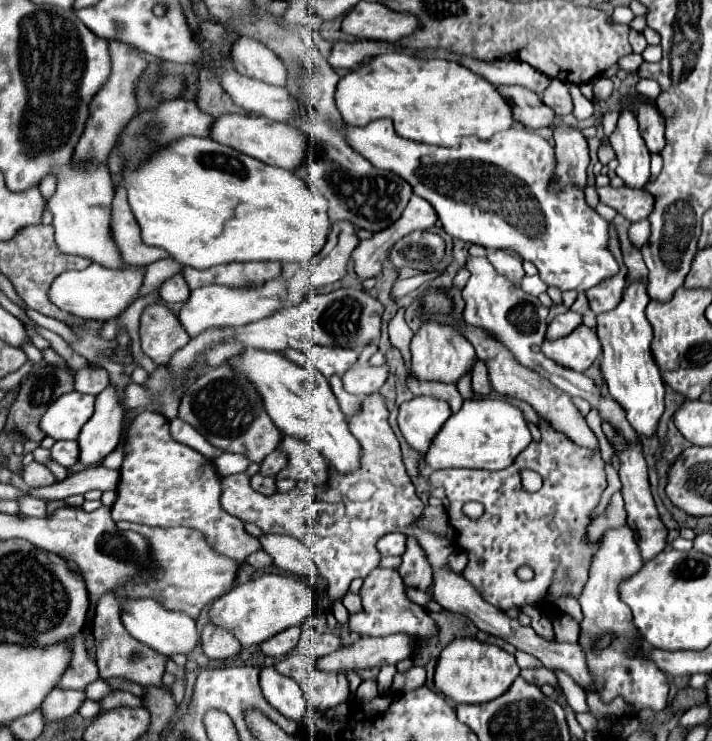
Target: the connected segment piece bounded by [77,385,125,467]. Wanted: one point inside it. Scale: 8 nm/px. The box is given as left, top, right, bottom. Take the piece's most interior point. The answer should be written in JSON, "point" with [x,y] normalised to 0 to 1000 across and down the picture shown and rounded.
{"point":[140,587]}

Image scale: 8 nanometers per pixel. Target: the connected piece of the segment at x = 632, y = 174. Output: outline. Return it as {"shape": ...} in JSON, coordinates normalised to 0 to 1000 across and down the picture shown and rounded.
{"shape":[[[872,147],[867,174],[858,179],[855,190],[869,217],[867,236],[881,252],[906,255],[906,247],[914,242],[912,201],[906,198],[906,190],[900,190],[897,163],[889,150]]]}

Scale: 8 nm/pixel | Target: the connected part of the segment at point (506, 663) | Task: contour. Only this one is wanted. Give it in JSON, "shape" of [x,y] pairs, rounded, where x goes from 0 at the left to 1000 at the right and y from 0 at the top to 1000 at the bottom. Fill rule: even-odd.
{"shape":[[[639,860],[622,873],[611,900],[611,927],[639,949],[681,949],[712,935],[729,911],[723,887],[698,870],[676,868],[667,860]]]}

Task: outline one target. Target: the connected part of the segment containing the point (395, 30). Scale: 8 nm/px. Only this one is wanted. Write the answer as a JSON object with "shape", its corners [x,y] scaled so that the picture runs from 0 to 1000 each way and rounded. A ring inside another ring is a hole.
{"shape":[[[504,1],[479,28],[479,42],[521,55],[558,55],[583,42],[586,23],[555,18],[535,4]]]}

